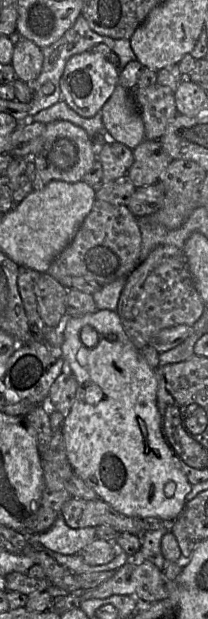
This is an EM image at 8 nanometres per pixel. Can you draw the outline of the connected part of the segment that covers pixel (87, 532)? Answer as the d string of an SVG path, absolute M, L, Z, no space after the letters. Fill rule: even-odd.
M60 513L52 527L46 532L30 534L23 531L31 541L62 555L75 555L97 539L95 527L73 529L69 527Z

